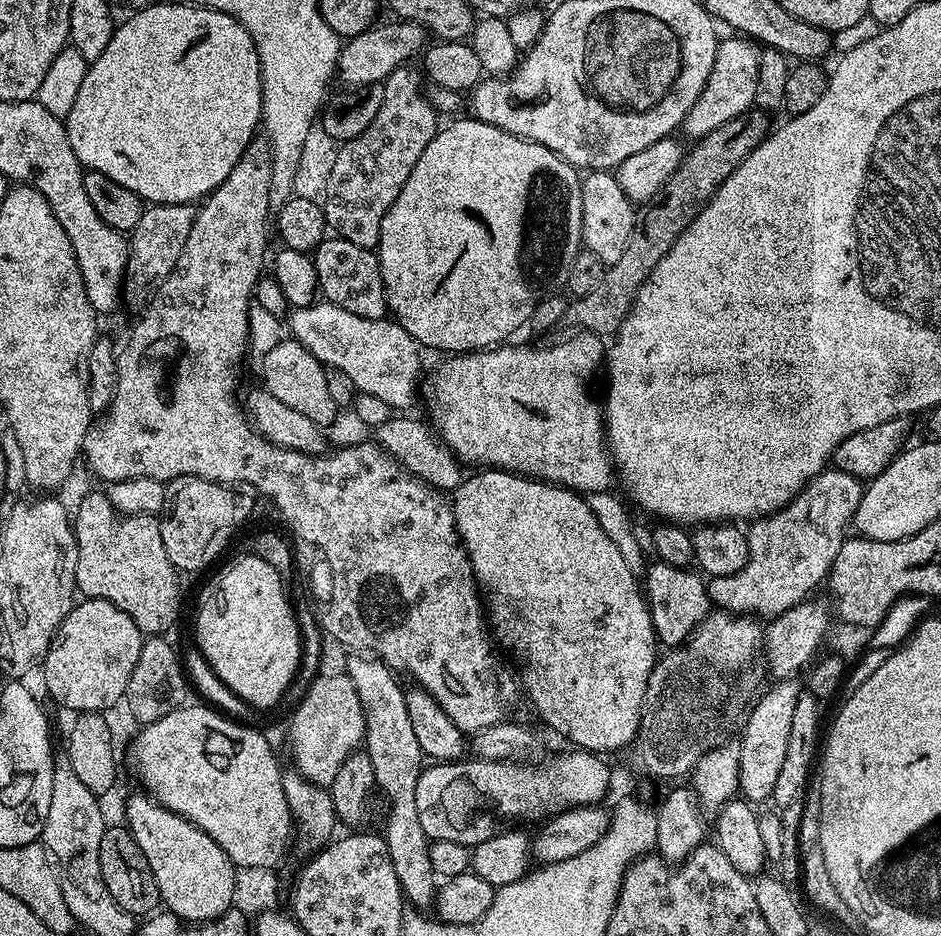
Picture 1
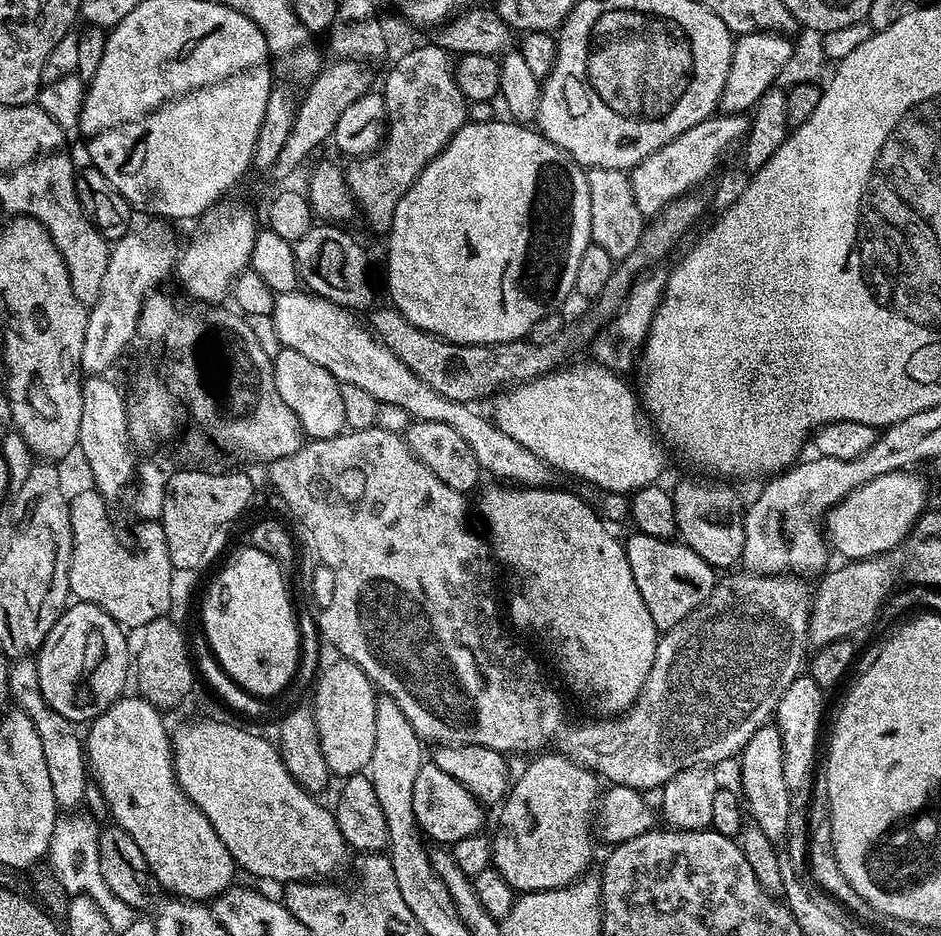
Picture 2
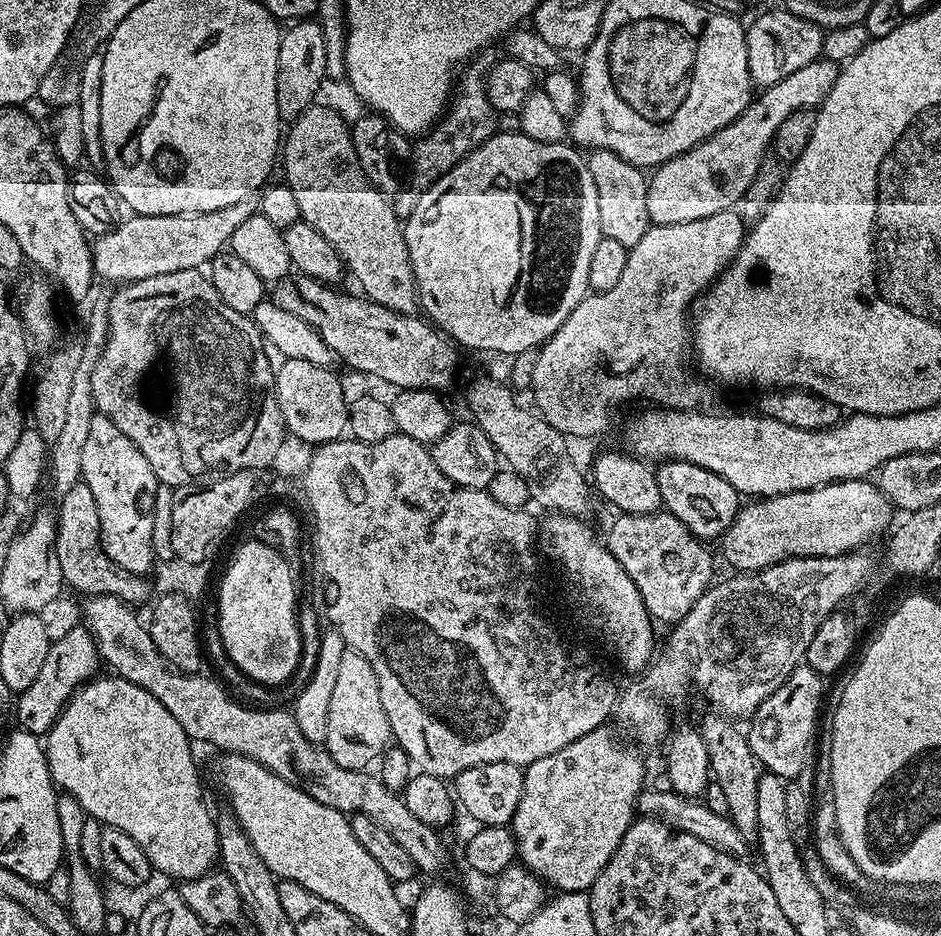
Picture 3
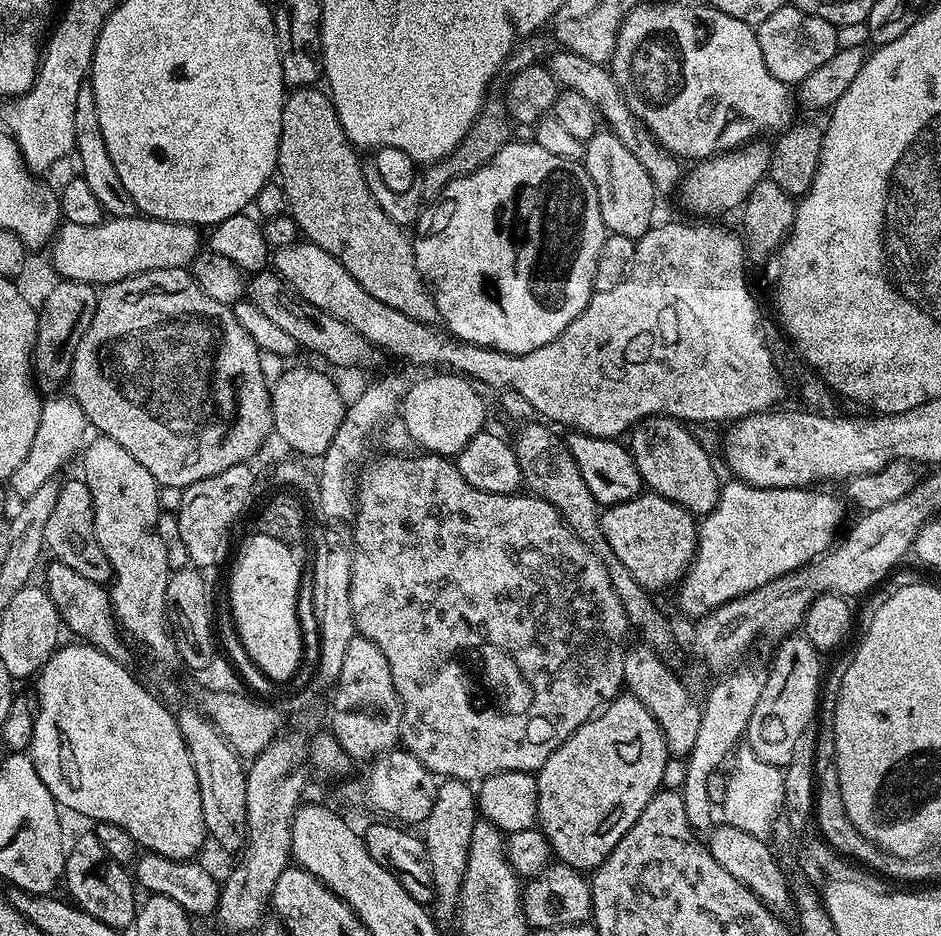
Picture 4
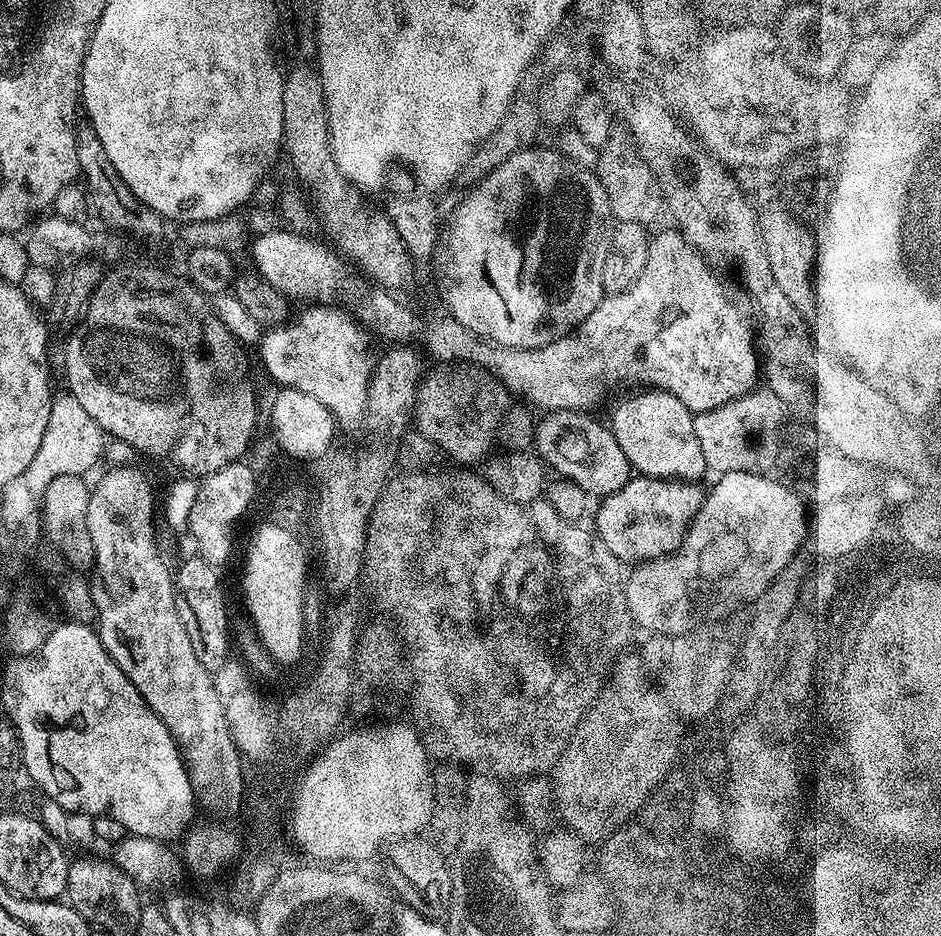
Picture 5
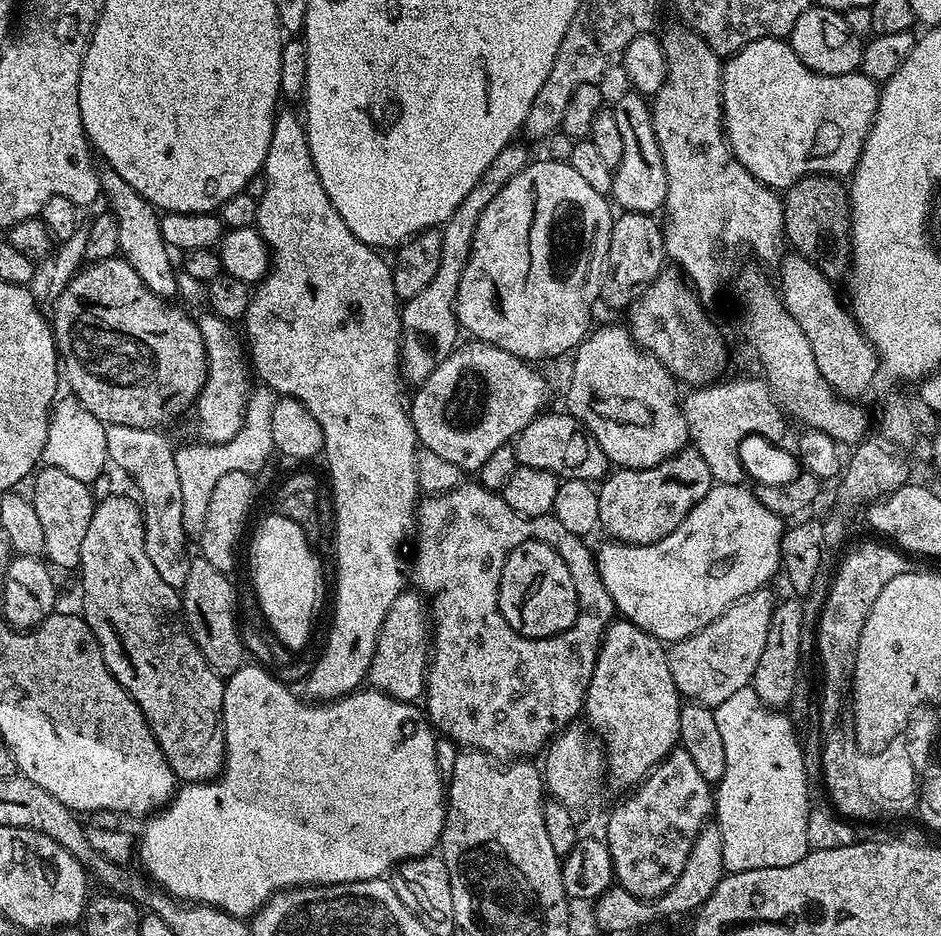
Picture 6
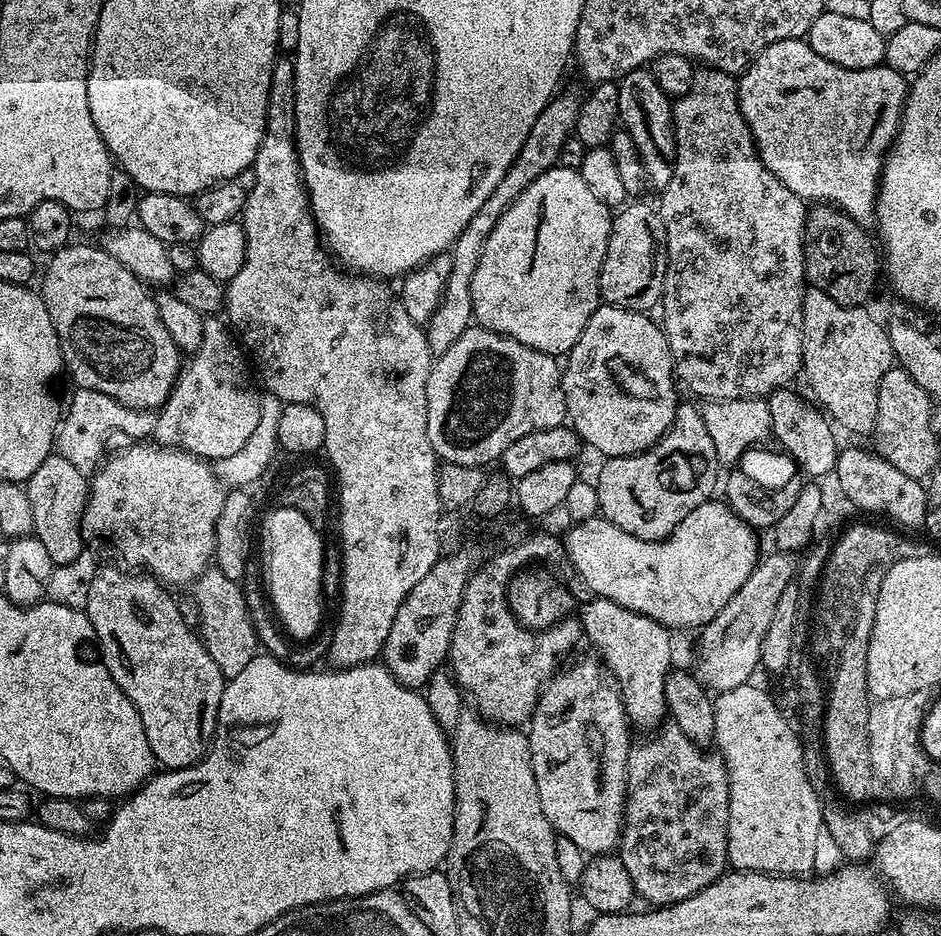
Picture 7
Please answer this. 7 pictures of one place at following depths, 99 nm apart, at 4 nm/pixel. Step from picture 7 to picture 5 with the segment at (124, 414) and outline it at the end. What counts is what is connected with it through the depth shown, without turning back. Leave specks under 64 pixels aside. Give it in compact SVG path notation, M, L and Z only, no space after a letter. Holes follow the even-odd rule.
M64 386L61 392L53 391L48 398L48 417L46 430L42 434L42 442L30 458L30 466L22 470L19 479L32 494L47 497L50 486L58 482L58 478L67 476L80 476L92 464L92 447L96 444L98 433L94 422L90 422L90 414L82 402L78 402L78 394L72 392L71 387Z

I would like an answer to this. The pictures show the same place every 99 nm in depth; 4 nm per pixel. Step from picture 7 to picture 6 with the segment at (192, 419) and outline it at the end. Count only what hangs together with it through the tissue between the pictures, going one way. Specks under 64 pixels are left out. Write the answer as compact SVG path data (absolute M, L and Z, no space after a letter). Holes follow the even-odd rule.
M211 312L197 317L207 354L207 378L194 405L196 426L205 443L223 444L230 441L241 429L246 406L254 387L254 374L243 339L229 321ZM110 424L104 432L107 459L124 470L140 492L138 498L143 511L146 554L162 580L176 591L181 591L186 584L192 556L188 554L190 542L183 526L182 487L176 469L175 445L159 429Z

